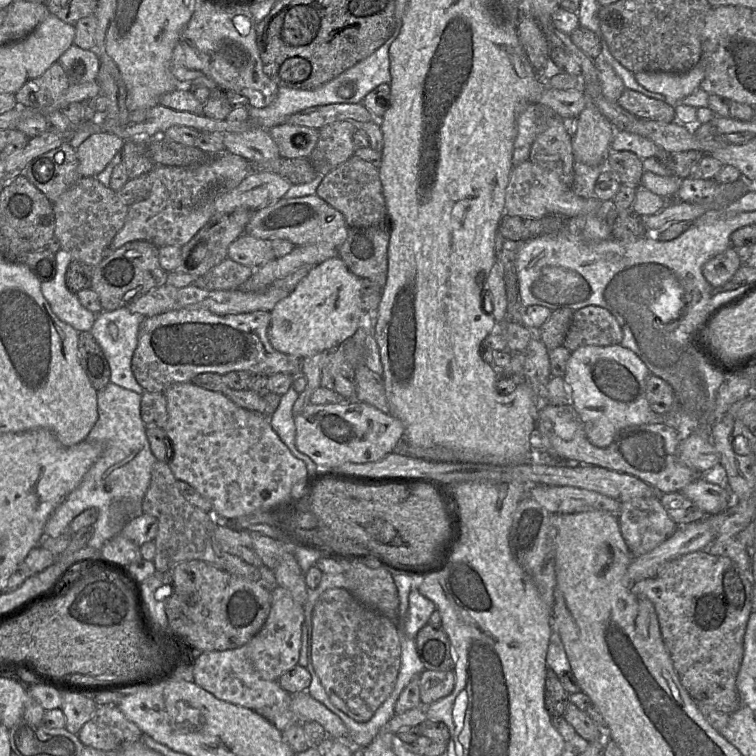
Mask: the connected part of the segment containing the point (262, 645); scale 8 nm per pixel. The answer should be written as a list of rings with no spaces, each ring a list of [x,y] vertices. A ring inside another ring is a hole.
[[[282,587],[271,592],[271,608],[260,631],[245,644],[245,655],[259,675],[268,681],[277,681],[286,671],[298,664],[301,649],[301,625],[304,622],[303,605],[292,598]]]

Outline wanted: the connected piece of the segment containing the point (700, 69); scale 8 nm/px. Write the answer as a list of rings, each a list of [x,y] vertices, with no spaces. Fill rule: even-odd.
[[[699,61],[687,72],[640,72],[635,74],[635,79],[648,91],[662,94],[679,103],[680,100],[700,89],[704,76],[704,63]]]

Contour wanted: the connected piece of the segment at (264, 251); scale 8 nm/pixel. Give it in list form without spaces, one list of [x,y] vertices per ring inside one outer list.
[[[243,234],[229,246],[227,257],[253,269],[277,259],[271,247],[271,240],[264,240]]]

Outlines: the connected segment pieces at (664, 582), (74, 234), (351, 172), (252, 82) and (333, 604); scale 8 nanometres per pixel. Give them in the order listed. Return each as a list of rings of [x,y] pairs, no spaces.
[[[707,551],[689,553],[673,559],[664,564],[658,570],[655,576],[633,583],[631,586],[632,593],[639,597],[647,598],[654,605],[664,644],[669,652],[674,669],[679,677],[683,688],[689,693],[689,695],[695,702],[709,704],[716,710],[727,714],[732,714],[733,712],[735,712],[740,705],[739,694],[736,688],[736,678],[743,658],[743,642],[747,622],[751,613],[753,612],[751,600],[754,586],[755,585],[751,580],[749,573],[745,573],[740,570],[732,560],[723,556],[711,555]]]
[[[82,177],[63,192],[52,204],[55,215],[55,236],[61,249],[67,251],[72,260],[84,262],[95,267],[103,258],[104,251],[123,227],[128,206],[118,197],[117,192],[104,187],[95,177]]]
[[[352,156],[324,175],[316,195],[345,218],[347,238],[338,248],[338,257],[353,274],[383,288],[387,279],[391,224],[378,168]]]
[[[197,2],[180,41],[196,50],[202,61],[202,71],[208,78],[219,87],[247,97],[249,106],[264,108],[276,99],[279,87],[263,71],[256,43],[256,22],[250,8],[220,8]]]
[[[345,588],[325,590],[312,612],[312,665],[334,706],[360,723],[368,722],[393,691],[401,665],[401,643],[394,622],[365,606]]]

